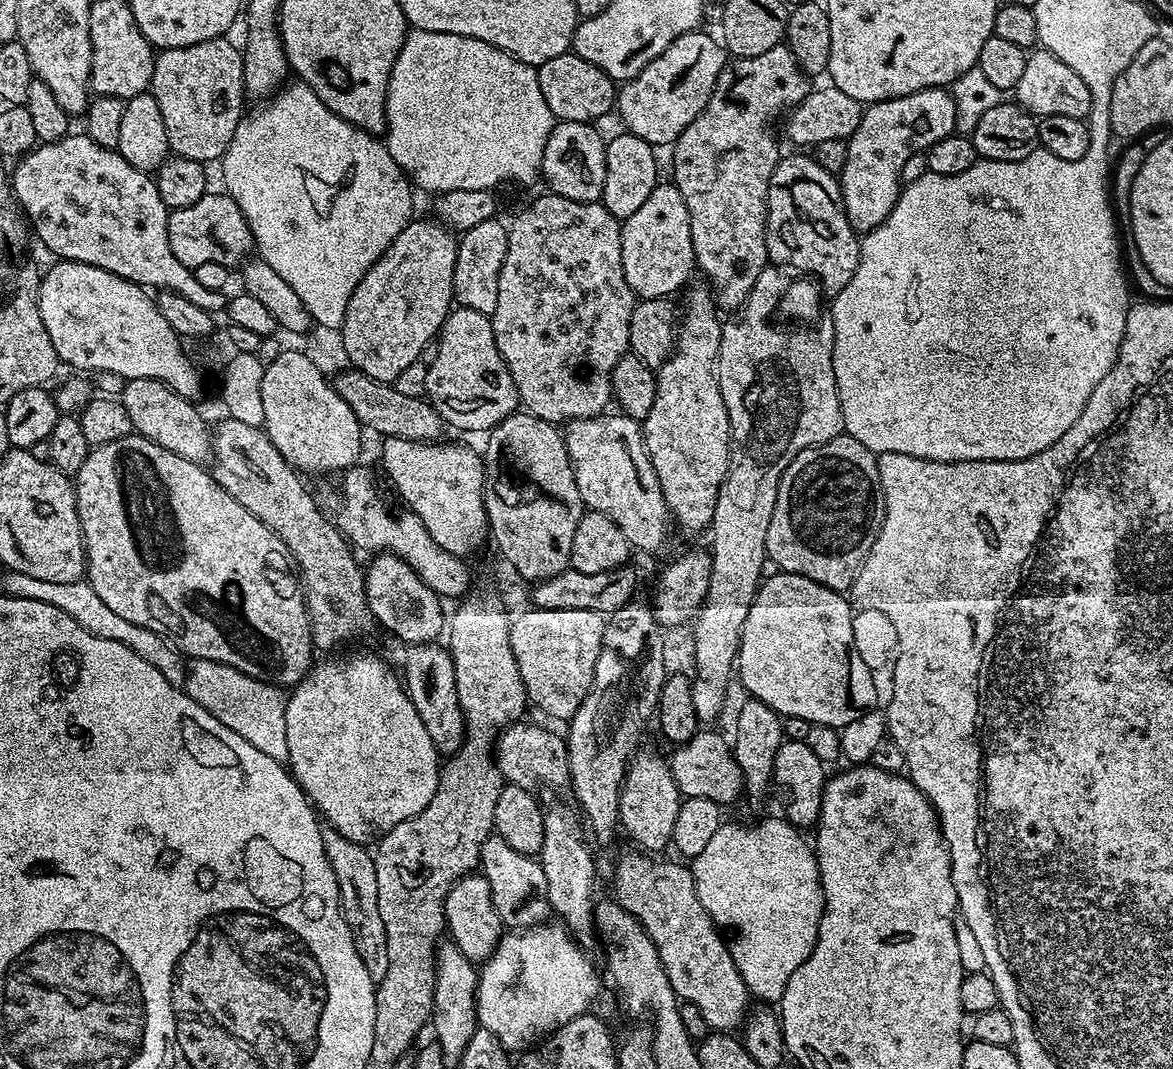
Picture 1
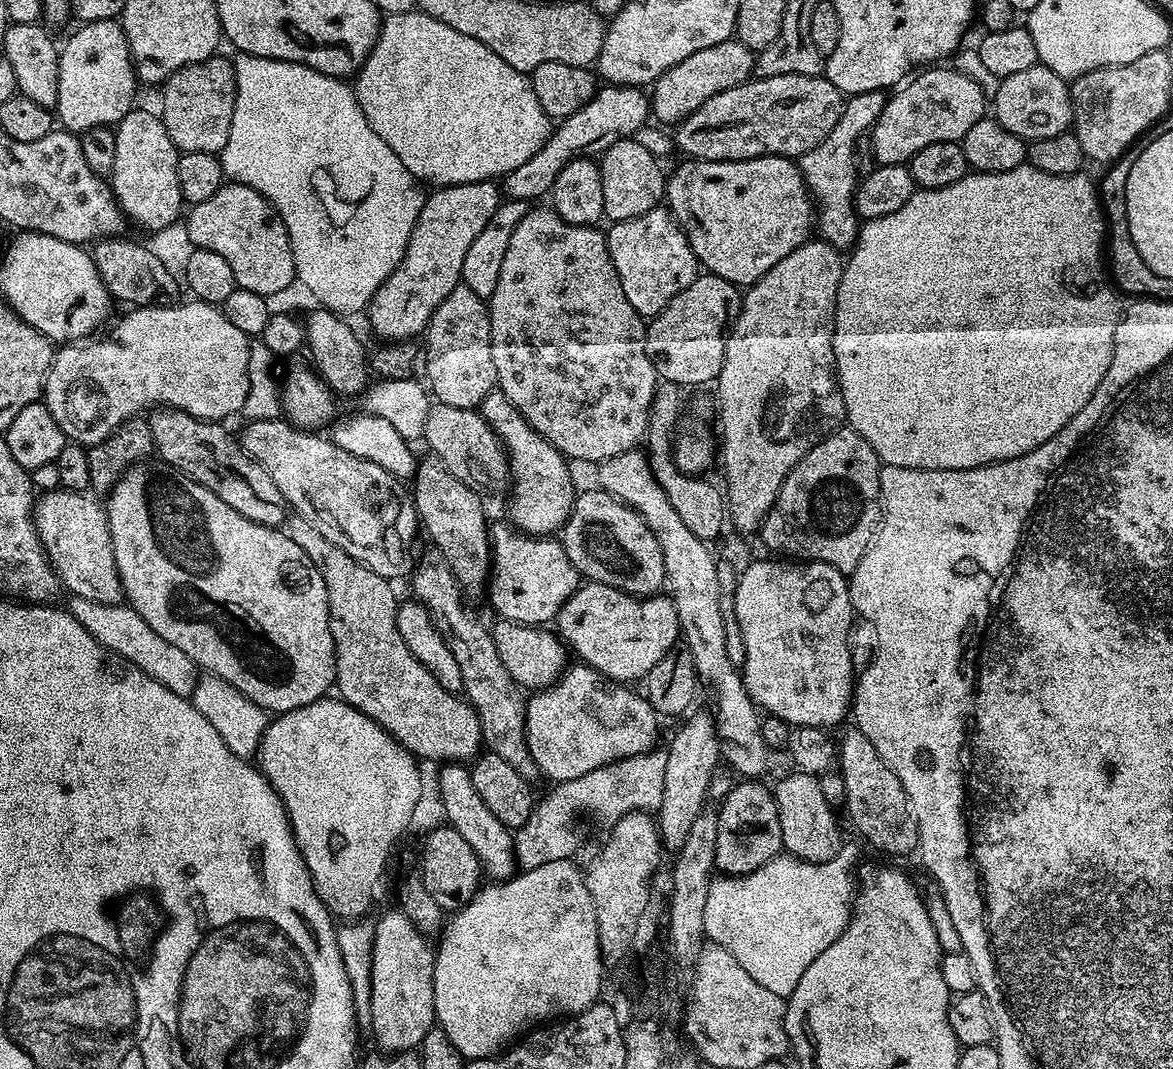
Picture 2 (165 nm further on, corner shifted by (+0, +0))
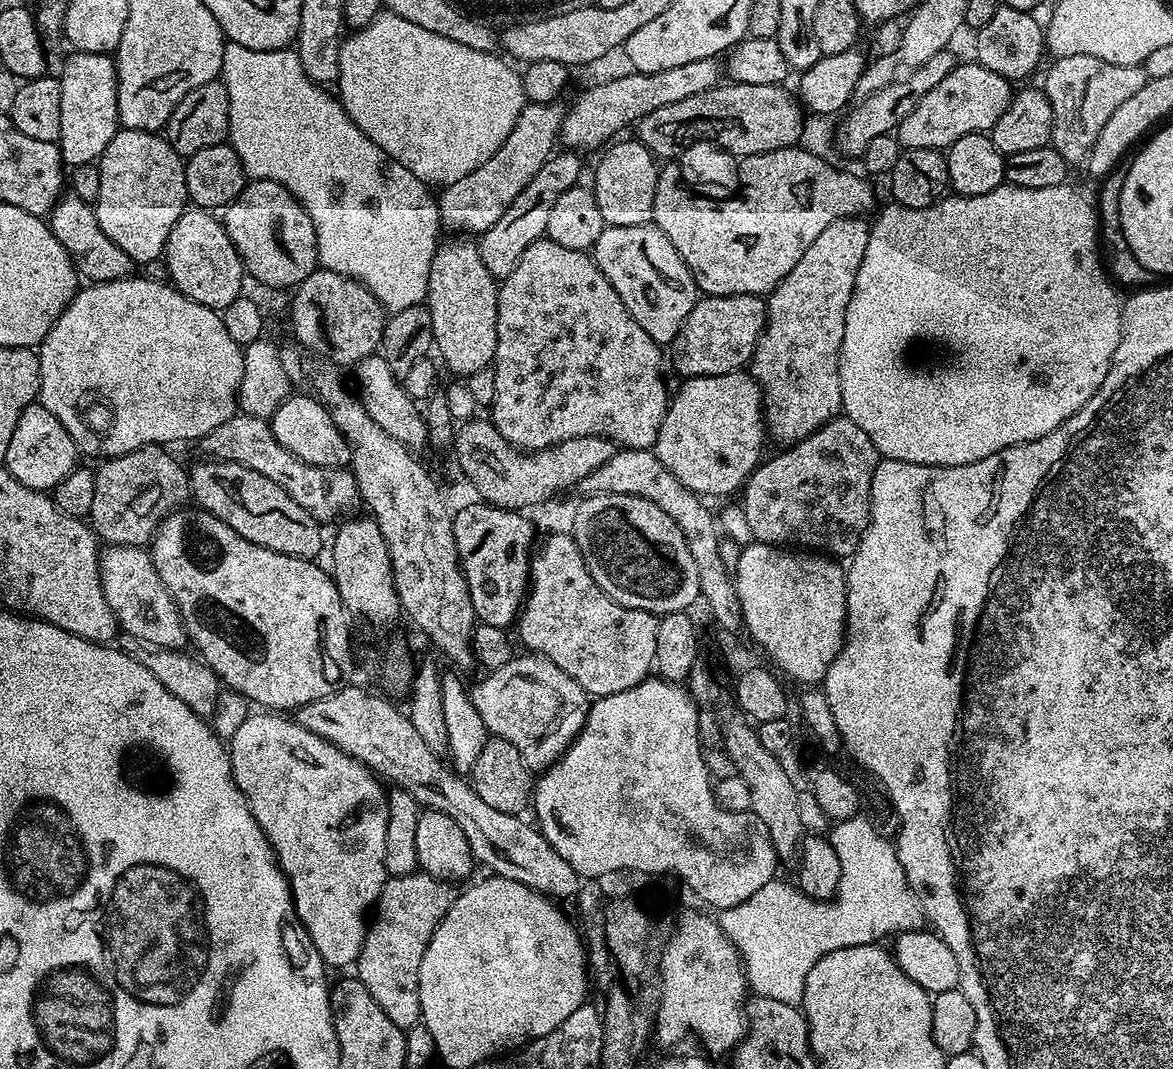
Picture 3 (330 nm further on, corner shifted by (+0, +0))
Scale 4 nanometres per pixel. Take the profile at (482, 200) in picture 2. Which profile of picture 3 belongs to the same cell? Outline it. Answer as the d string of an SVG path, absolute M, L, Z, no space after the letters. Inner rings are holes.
M525 103L522 114L518 114L518 122L514 122L514 130L506 134L506 142L474 174L466 174L466 178L458 178L458 182L448 185L439 193L441 229L452 231L452 234L483 234L506 214L506 210L526 190L526 186L542 170L549 156L553 155L560 138L560 127L564 121L565 105Z

